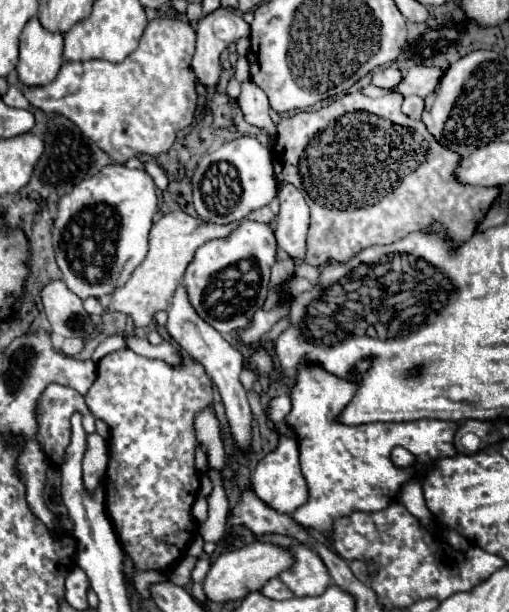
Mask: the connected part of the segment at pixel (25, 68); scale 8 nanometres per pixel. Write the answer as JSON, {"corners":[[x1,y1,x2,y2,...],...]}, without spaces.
{"corners":[[33,16,21,34,19,48,19,82,23,86,49,84,63,64,63,34,41,26,39,16]]}

